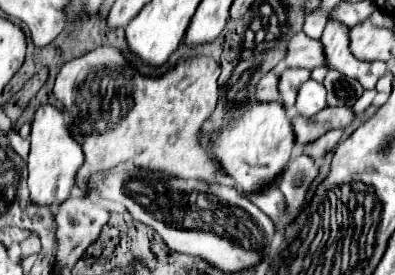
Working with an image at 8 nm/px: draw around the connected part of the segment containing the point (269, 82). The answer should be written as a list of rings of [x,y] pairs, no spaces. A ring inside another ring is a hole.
[[[274,71],[266,73],[258,85],[256,85],[256,101],[262,103],[270,103],[270,101],[280,101],[280,93],[278,93],[278,75]]]

